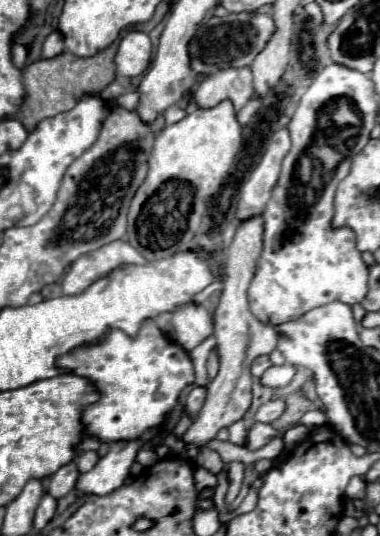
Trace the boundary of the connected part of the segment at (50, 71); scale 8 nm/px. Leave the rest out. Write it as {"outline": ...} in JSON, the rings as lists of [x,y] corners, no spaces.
{"outline":[[[118,41],[98,51],[92,57],[74,57],[70,51],[64,51],[58,57],[38,59],[26,65],[22,75],[26,87],[26,99],[22,109],[16,113],[16,119],[22,121],[22,125],[26,125],[28,131],[32,131],[42,119],[72,109],[84,93],[100,93],[116,77],[116,65],[114,65],[116,49],[118,49]]]}

